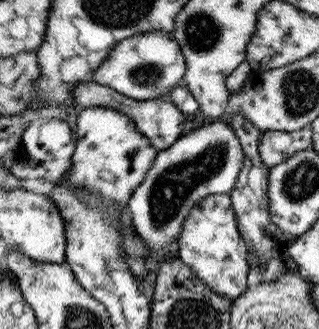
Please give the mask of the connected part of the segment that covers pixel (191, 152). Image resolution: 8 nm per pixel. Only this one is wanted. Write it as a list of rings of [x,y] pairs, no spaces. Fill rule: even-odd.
[[[224,118],[196,128],[190,133],[180,136],[167,148],[158,151],[152,165],[145,173],[145,178],[135,190],[132,190],[131,196],[126,202],[126,209],[130,214],[134,231],[142,240],[147,255],[151,252],[160,254],[172,240],[176,240],[186,213],[202,197],[210,194],[227,194],[233,188],[238,170],[243,167],[242,158],[243,153],[239,141],[237,141],[235,133],[226,125]]]

